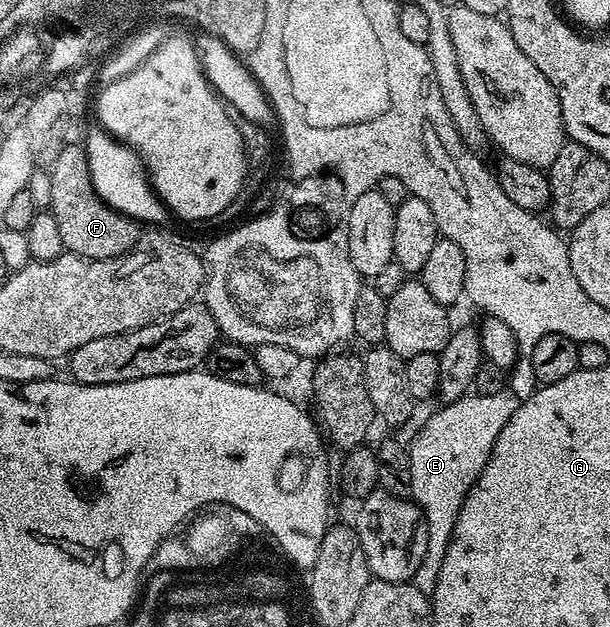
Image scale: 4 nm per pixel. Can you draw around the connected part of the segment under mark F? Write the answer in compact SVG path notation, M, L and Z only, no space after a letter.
M66 142L63 149L59 149L59 157L48 167L51 179L51 203L48 210L53 212L55 221L59 224L59 234L63 237L65 251L71 255L81 255L84 259L118 259L132 250L141 235L142 228L136 219L129 218L116 211L111 205L100 199L92 184L91 171L88 169L88 157L84 146L80 142Z

